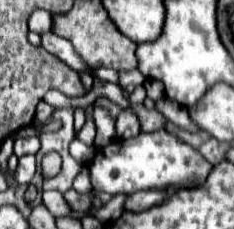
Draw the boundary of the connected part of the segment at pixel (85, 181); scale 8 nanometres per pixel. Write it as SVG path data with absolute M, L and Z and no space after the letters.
M83 168L83 172L77 176L77 180L73 182L73 190L77 190L79 194L89 194L91 192L91 184L89 184L89 174L87 168Z

